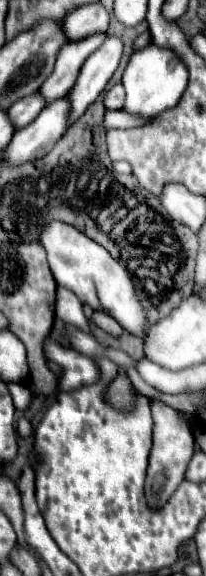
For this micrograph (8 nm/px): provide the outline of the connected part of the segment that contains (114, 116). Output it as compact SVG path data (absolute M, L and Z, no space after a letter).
M107 111L105 113L105 127L107 129L113 129L113 127L123 127L123 129L129 129L129 127L139 127L139 125L145 125L149 123L151 119L145 119L137 115L129 115L127 111Z

